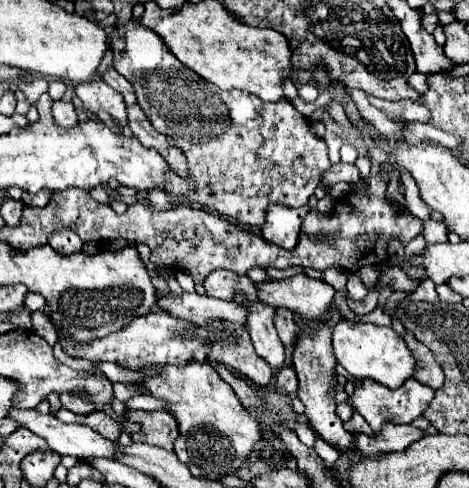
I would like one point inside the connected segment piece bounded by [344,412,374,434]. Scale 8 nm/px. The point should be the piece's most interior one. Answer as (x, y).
(356, 424)

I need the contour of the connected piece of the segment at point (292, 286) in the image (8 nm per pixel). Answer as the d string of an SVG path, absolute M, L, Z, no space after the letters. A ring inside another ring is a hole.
M296 274L284 280L268 280L258 284L258 300L270 306L284 306L304 316L308 322L320 322L330 308L334 288L322 280Z

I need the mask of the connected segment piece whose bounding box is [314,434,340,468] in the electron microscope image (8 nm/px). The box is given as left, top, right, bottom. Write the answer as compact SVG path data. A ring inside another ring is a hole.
M316 434L316 444L314 444L314 450L316 450L316 452L318 452L318 456L322 458L324 468L330 468L330 466L336 462L336 458L340 456L340 452L338 452L334 446L330 446L326 440L322 440L318 434Z

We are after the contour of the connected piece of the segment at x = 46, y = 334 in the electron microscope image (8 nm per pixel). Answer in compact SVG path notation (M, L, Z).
M34 312L31 316L32 327L31 330L44 338L50 346L54 346L57 342L57 331L55 326L51 323L49 316L44 312Z

